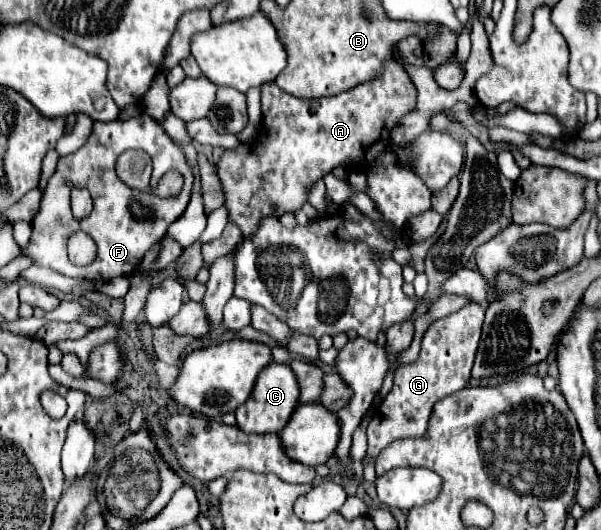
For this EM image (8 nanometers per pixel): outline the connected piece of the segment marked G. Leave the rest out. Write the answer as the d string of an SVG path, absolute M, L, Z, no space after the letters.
M469 303L469 305L461 307L459 311L455 311L455 313L447 315L447 317L441 317L441 319L437 319L437 321L433 321L433 323L429 325L429 329L427 329L427 331L425 331L425 335L423 335L423 341L421 341L421 353L419 353L417 361L413 361L413 363L405 363L405 365L399 365L399 367L395 369L395 377L393 377L393 389L391 389L391 393L389 393L389 395L387 395L387 397L381 401L381 405L379 405L377 413L373 415L373 419L371 419L368 424L366 430L368 441L368 450L366 454L367 459L376 459L379 453L381 453L381 451L395 439L423 437L425 433L427 433L427 421L429 421L429 415L431 415L431 407L433 407L433 405L435 405L439 399L443 399L443 397L447 397L447 395L451 395L451 393L455 393L455 391L459 391L459 389L465 389L465 387L467 387L467 383L469 383L469 379L471 379L471 365L473 365L473 357L475 357L477 343L479 343L479 337L481 337L481 325L483 325L483 307L481 307L481 305L475 305L475 303Z

